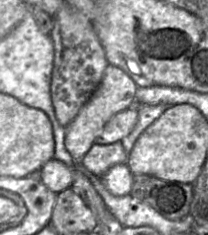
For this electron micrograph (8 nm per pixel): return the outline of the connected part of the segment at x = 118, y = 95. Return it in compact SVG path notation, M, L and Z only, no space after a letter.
M108 64L102 81L90 99L84 104L74 120L66 127L65 147L74 162L79 165L95 143L105 124L117 113L130 108L136 101L137 85L133 79L122 69Z

